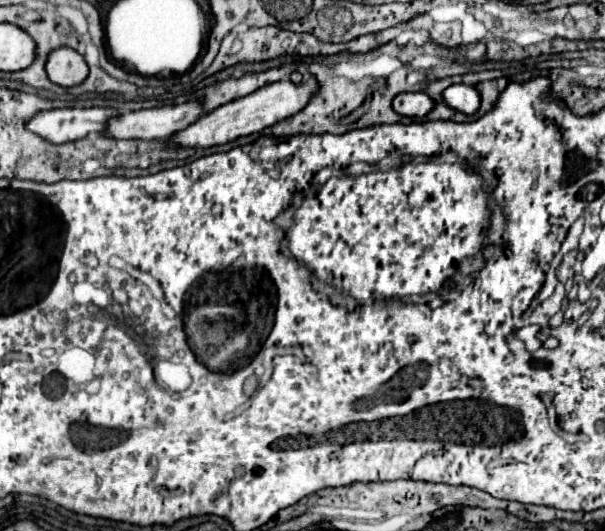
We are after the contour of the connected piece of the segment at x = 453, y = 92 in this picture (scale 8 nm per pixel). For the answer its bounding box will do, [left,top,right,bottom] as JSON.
[444,84,480,114]

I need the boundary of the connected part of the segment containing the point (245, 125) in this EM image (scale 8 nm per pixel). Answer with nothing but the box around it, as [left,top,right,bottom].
[166,78,318,148]

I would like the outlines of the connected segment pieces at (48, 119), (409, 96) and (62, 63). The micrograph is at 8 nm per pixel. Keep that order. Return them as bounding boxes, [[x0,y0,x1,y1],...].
[[26,108,114,144],[392,92,436,118],[46,48,88,86]]

